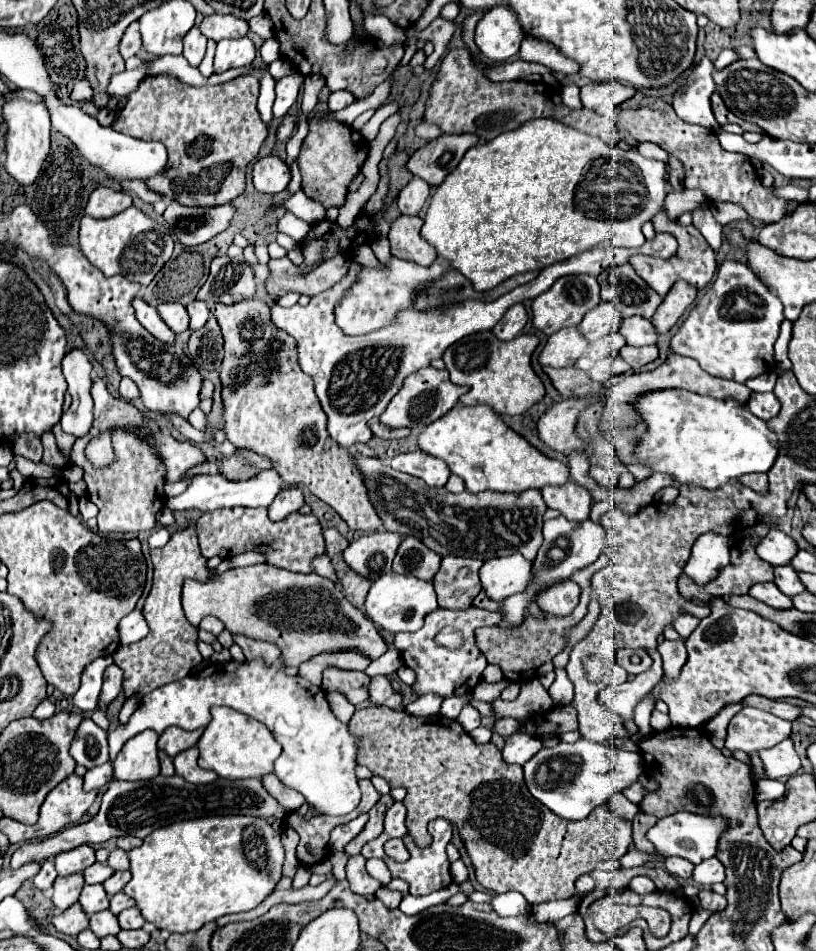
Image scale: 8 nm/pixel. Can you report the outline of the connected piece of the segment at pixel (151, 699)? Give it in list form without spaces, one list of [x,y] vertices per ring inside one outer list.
[[[249,661],[245,663],[229,663],[221,669],[215,669],[215,665],[207,665],[199,675],[187,675],[179,681],[167,683],[157,687],[155,691],[147,693],[135,713],[131,715],[127,725],[117,727],[115,731],[108,733],[108,745],[111,749],[111,761],[119,753],[119,749],[129,741],[131,737],[139,735],[145,729],[153,729],[157,735],[161,735],[167,727],[177,725],[185,731],[193,731],[199,727],[207,727],[211,721],[211,707],[225,705],[235,711],[241,711],[257,721],[261,721],[273,737],[283,745],[283,753],[275,761],[275,775],[291,789],[303,793],[307,803],[315,807],[321,815],[345,815],[353,811],[353,807],[361,801],[361,791],[357,785],[357,751],[359,751],[359,737],[355,737],[345,723],[341,723],[335,713],[329,707],[329,701],[325,697],[325,691],[321,687],[313,687],[307,679],[299,675],[287,675],[283,665],[269,665],[269,667],[253,667],[249,669]]]

